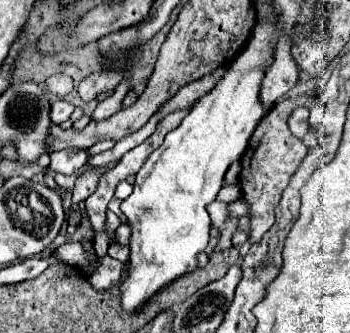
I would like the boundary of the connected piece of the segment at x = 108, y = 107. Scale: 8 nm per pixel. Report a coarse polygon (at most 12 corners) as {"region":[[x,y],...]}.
{"region":[[119,82],[113,96],[101,100],[91,118],[103,120],[121,110],[129,82]]}

